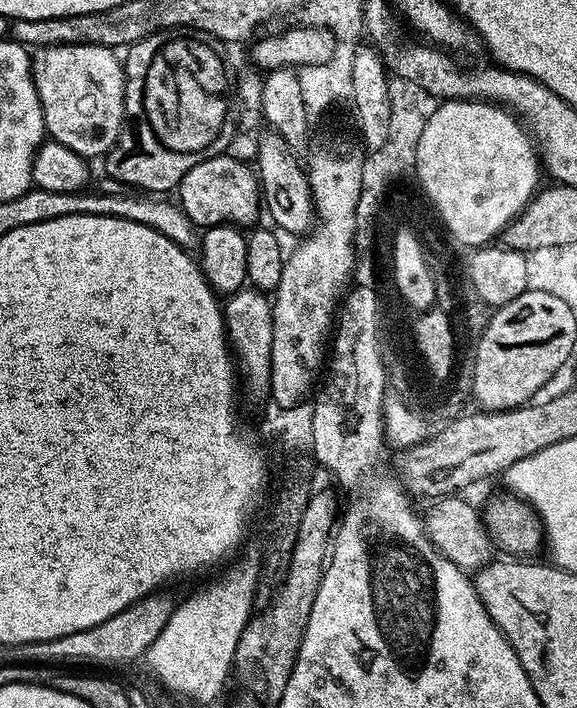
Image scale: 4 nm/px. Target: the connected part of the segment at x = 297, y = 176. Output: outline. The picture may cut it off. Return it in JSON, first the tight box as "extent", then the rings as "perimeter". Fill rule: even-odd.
{"extent":[254,128,315,236],"perimeter":[[[269,128],[263,130],[256,140],[256,164],[254,163],[258,183],[261,187],[261,197],[266,212],[269,212],[279,230],[297,236],[307,233],[315,221],[315,201],[312,198],[312,188],[309,186],[307,171],[301,168],[293,150],[277,131]]]}

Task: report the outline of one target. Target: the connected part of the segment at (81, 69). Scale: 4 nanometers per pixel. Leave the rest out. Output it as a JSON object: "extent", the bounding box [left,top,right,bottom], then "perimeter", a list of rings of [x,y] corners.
{"extent":[32,44,124,156],"perimeter":[[[63,44],[35,49],[32,81],[42,102],[47,135],[79,156],[107,156],[124,126],[124,78],[121,57],[102,44]]]}

